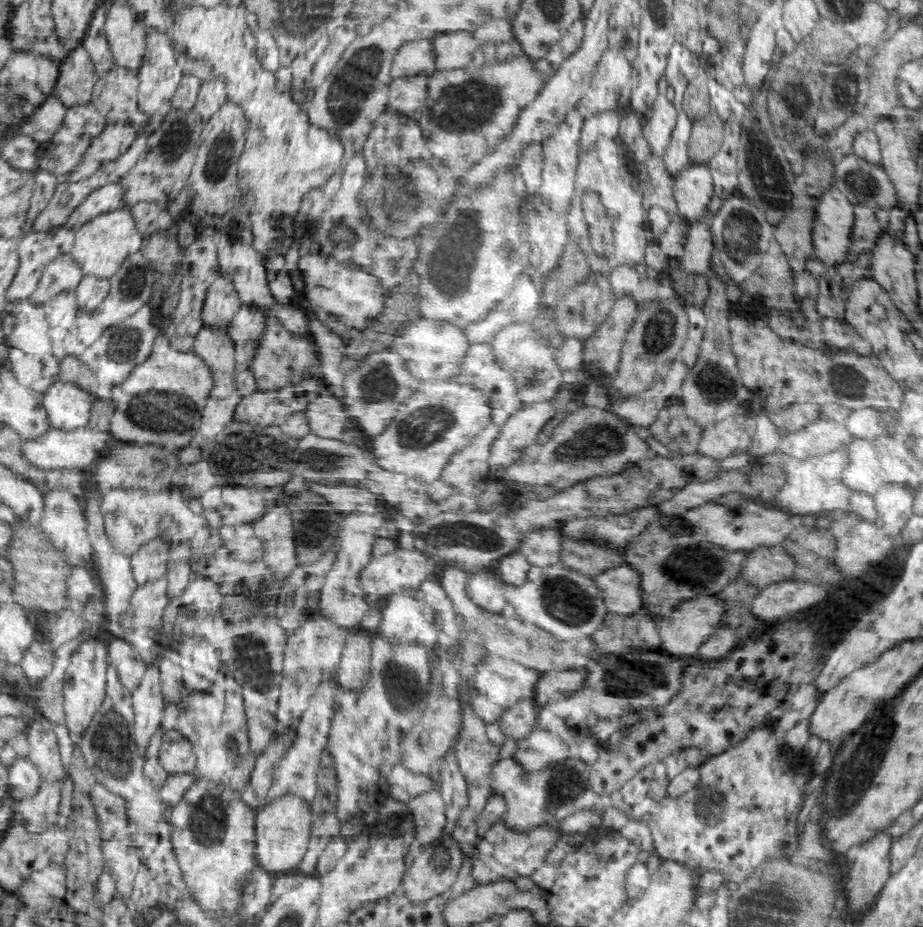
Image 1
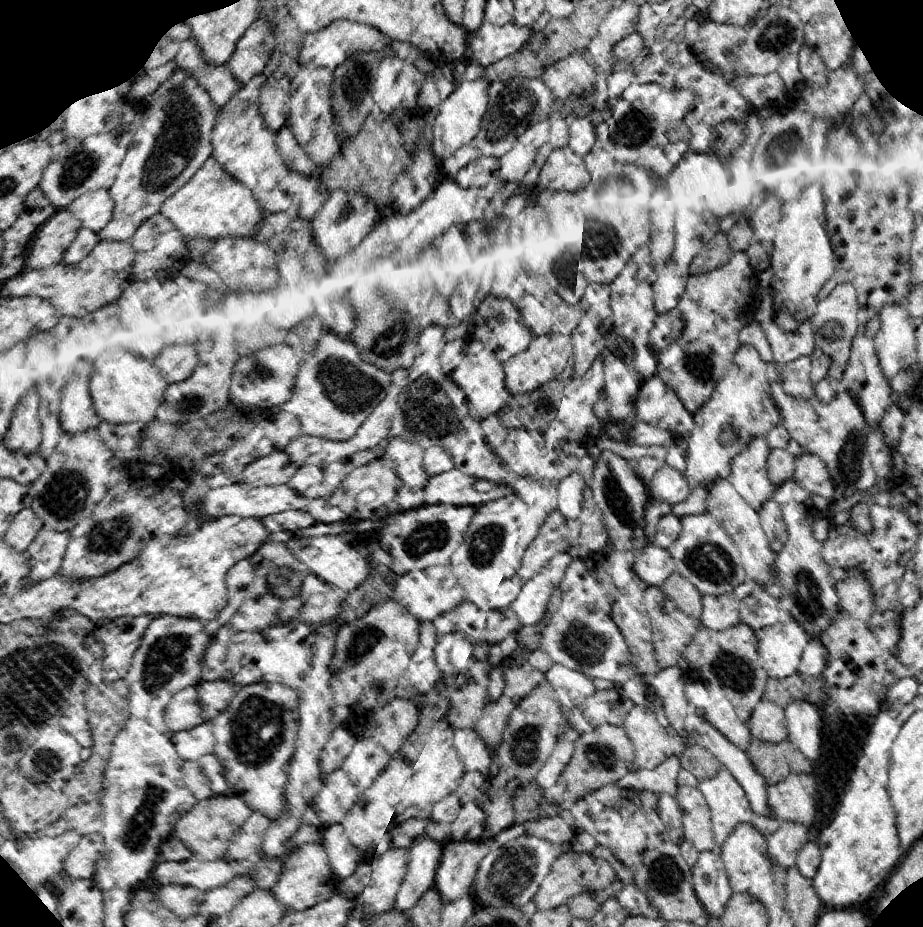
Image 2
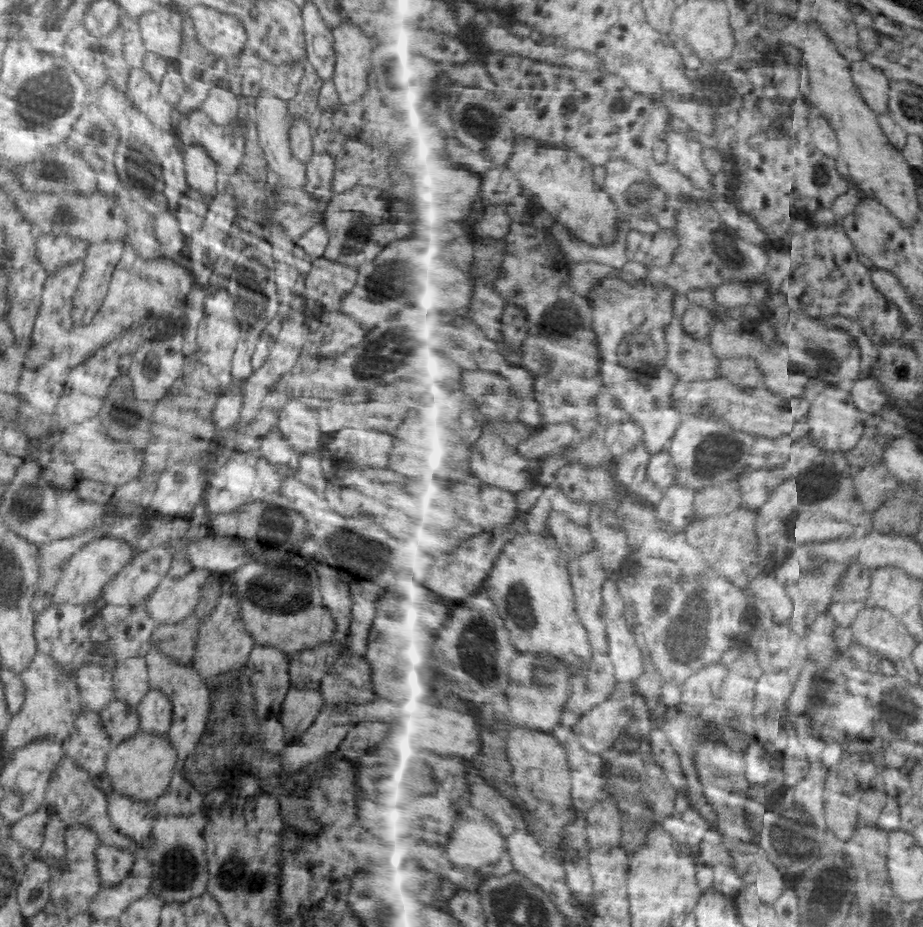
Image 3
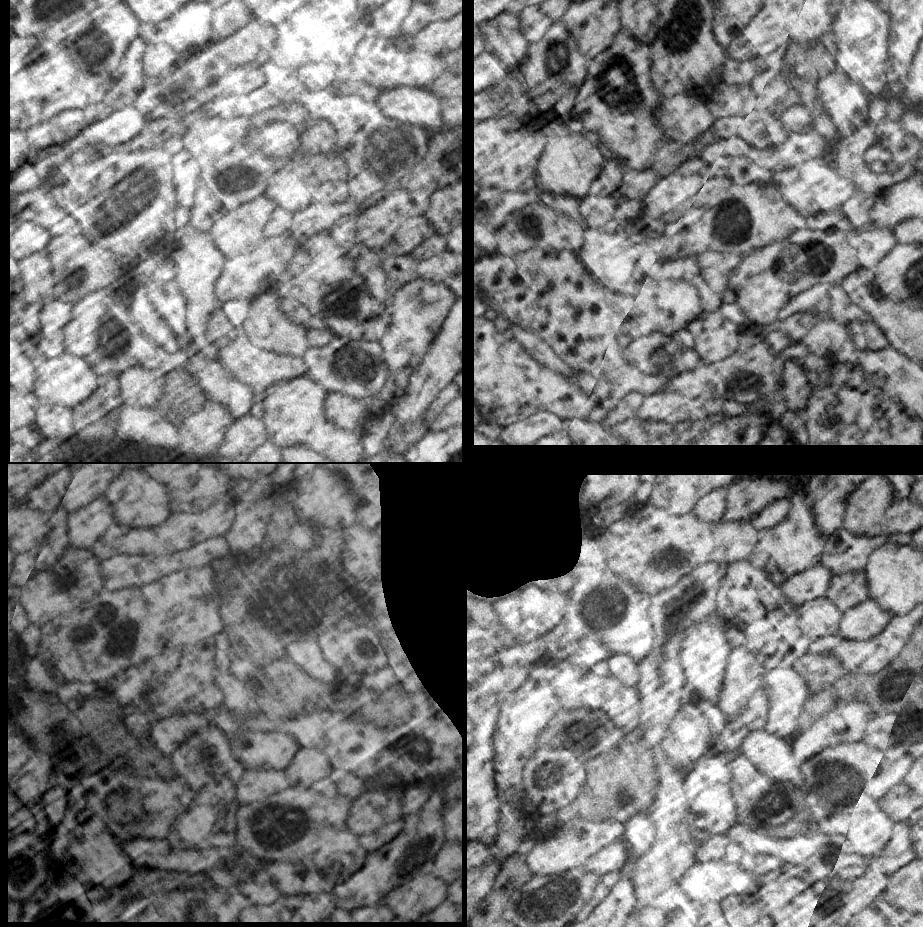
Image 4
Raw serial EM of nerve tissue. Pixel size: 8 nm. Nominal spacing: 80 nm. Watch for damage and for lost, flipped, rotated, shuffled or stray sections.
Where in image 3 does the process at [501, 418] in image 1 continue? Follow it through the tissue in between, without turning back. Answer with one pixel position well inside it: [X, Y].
[593, 687]

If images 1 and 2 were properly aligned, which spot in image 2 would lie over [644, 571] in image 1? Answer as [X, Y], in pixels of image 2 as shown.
[715, 631]

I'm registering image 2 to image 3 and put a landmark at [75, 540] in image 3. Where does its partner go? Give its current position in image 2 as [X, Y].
[240, 180]

